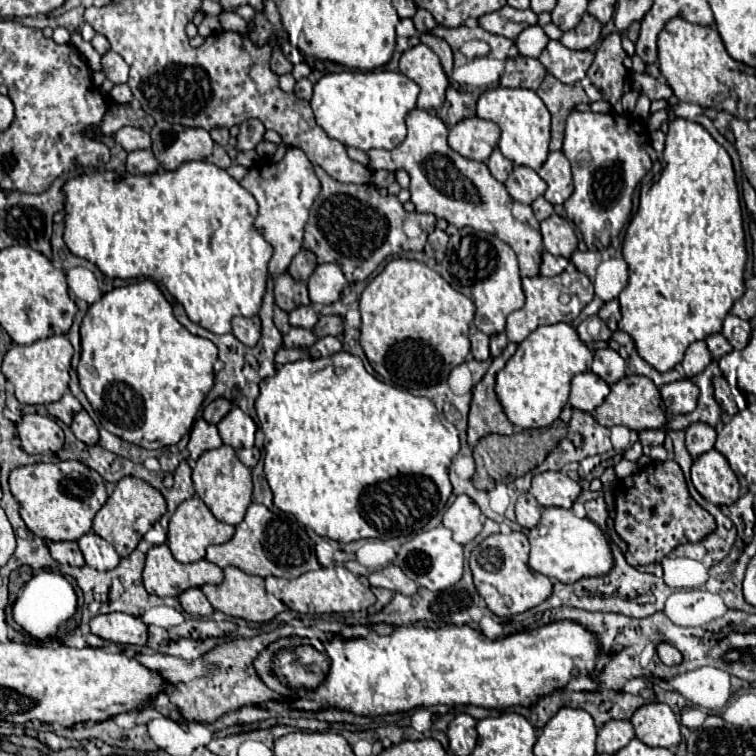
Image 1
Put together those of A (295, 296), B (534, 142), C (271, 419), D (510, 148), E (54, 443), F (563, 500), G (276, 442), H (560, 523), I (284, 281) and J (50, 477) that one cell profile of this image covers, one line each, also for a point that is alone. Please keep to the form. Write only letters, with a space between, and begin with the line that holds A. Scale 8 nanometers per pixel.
A I
B D
C G
E
F
H
J

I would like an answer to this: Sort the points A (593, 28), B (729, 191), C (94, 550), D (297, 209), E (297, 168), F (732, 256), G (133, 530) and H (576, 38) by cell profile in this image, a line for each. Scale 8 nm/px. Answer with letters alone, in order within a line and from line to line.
A H
B F
C
D E
G

